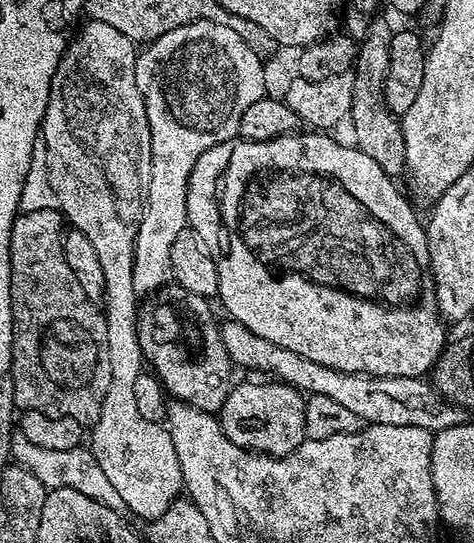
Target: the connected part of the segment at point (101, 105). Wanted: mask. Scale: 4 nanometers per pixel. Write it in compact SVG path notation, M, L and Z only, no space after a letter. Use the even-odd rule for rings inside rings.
M88 20L86 24L80 33L78 30L68 41L67 50L57 63L49 103L45 107L41 139L45 143L47 170L58 208L64 218L93 243L104 272L101 312L107 318L111 382L101 403L101 415L90 430L89 448L112 483L113 490L117 491L120 506L148 522L165 515L167 508L184 492L181 463L177 463L173 439L163 425L149 423L149 419L141 416L137 408L137 395L133 391L133 383L137 383L139 374L145 369L145 345L139 342L139 325L135 322L139 317L139 305L135 302L137 294L133 285L133 259L135 236L145 204L145 182L151 166L149 119L145 115L141 91L137 91L136 42L130 41L109 23Z

